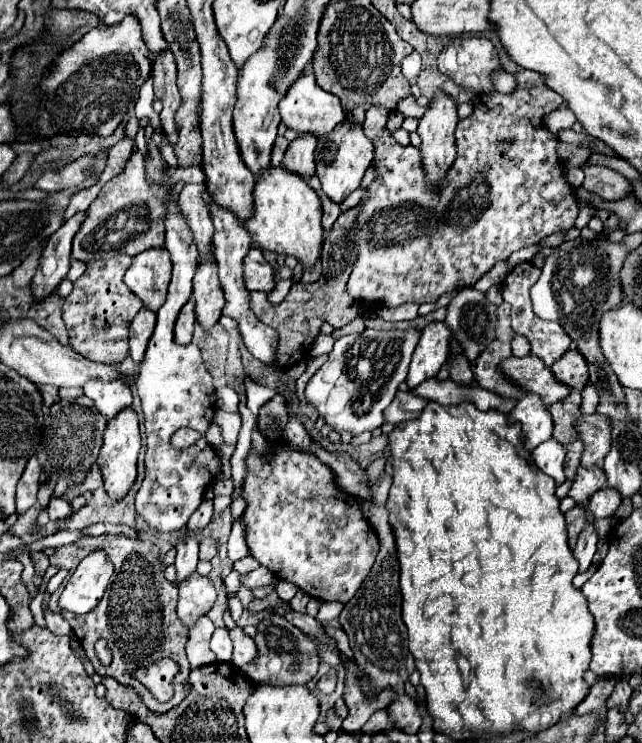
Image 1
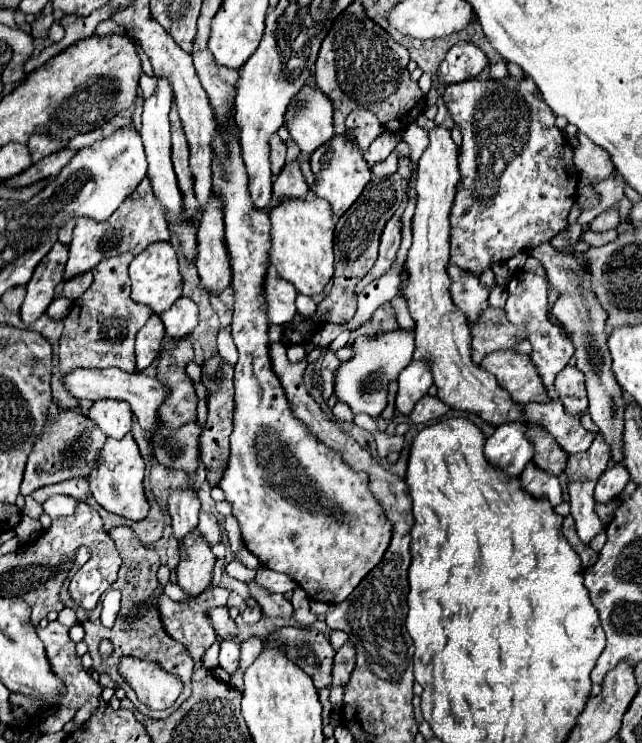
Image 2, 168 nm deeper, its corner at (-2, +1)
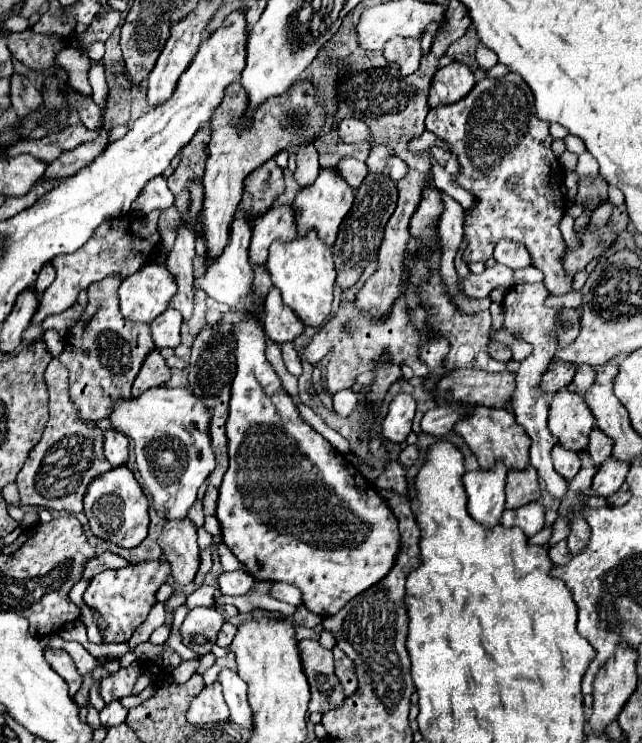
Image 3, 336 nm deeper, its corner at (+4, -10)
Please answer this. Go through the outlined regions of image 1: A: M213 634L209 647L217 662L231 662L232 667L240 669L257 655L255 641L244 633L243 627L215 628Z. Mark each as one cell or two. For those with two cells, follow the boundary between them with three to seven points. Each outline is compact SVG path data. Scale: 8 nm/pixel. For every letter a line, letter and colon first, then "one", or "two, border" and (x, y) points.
A: two, border (227, 629), (232, 642), (231, 661)

